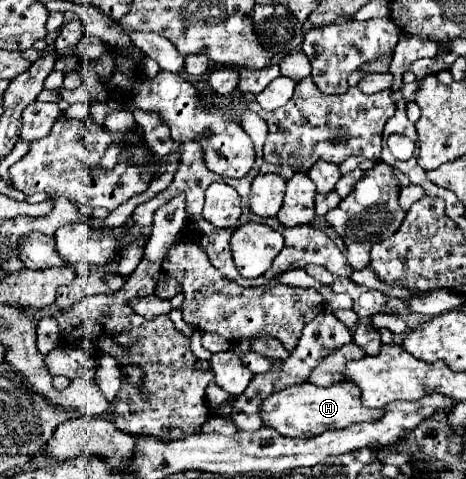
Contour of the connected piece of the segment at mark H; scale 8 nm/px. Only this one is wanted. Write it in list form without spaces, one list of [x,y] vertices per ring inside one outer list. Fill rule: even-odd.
[[[352,381],[334,383],[330,387],[316,387],[312,383],[292,385],[280,393],[274,393],[262,403],[262,419],[268,427],[276,429],[286,437],[312,439],[328,429],[344,429],[354,423],[376,421],[384,417],[384,409],[368,409],[360,403],[360,389]]]

